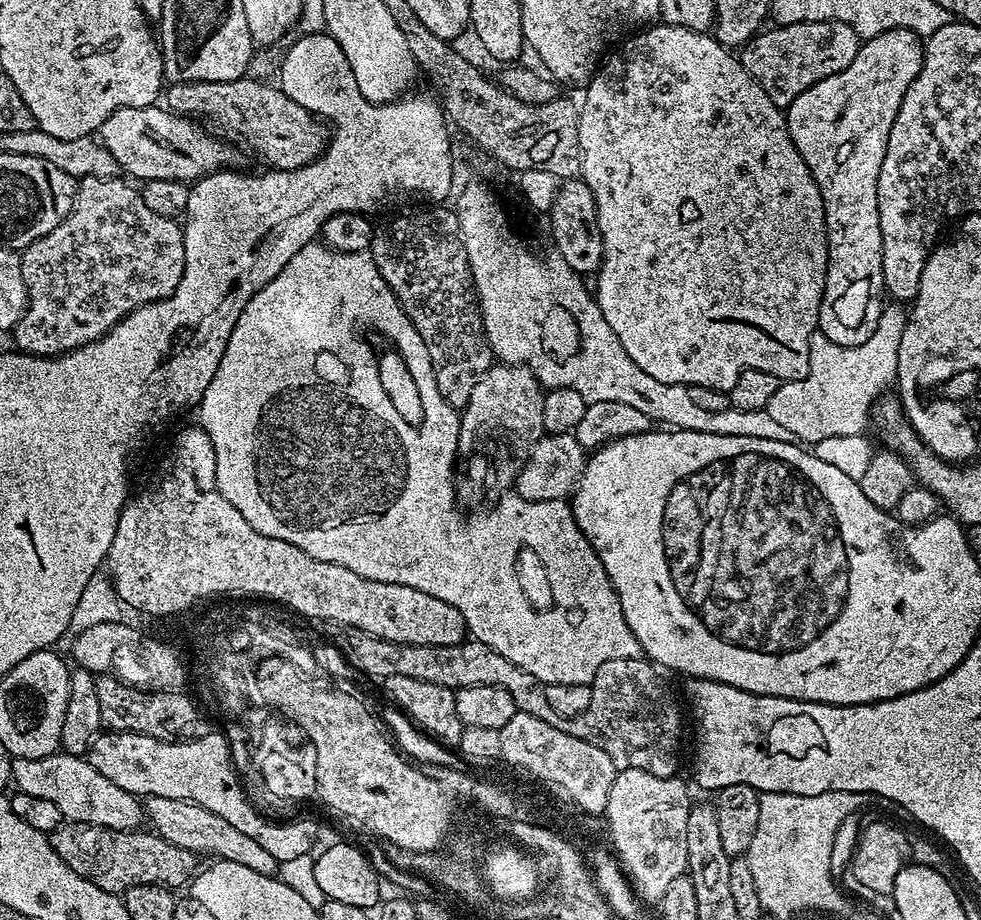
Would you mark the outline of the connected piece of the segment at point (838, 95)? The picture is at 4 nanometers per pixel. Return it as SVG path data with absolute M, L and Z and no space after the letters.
M909 28L886 30L861 43L858 54L846 70L814 82L786 110L790 138L802 154L802 162L814 174L814 182L822 194L824 221L828 235L828 269L824 297L820 303L818 330L840 348L862 346L878 326L878 318L886 307L882 278L882 226L878 222L878 176L882 174L882 158L886 158L886 142L890 126L898 118L898 106L910 90L910 82L918 78L924 61L924 40Z

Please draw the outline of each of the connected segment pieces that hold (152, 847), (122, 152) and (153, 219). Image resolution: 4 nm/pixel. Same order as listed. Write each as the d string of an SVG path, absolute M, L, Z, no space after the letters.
M65 822L58 826L58 830L50 833L50 839L54 846L54 854L58 854L58 858L62 858L62 862L66 862L70 870L74 870L74 874L86 878L86 882L94 882L94 886L107 892L123 894L127 888L133 888L139 884L157 884L163 888L179 890L180 887L183 889L198 872L197 853L182 850L182 846L174 846L148 830L123 832L122 830L110 830L106 826Z
M164 106L114 110L110 118L102 122L98 133L100 143L104 144L106 150L117 160L119 171L127 174L133 181L137 180L136 182L145 180L195 182L200 177L217 171L219 164L216 163L219 162L220 156L216 153L216 144L212 138L213 133L201 127L195 119L178 116Z
M92 176L81 179L77 183L76 201L68 217L58 226L54 226L54 230L50 230L50 234L38 238L31 246L23 249L20 261L22 262L22 278L26 278L28 305L14 329L15 347L19 351L27 352L30 356L63 356L66 352L73 352L76 348L102 339L119 320L123 320L134 309L141 308L143 304L152 304L155 300L165 300L167 296L172 296L178 282L182 282L182 270L186 262L183 227L173 217L154 214L154 210L150 210L150 206L146 206L140 188L133 186L127 179L124 179L125 181L122 179L124 178L112 179Z

